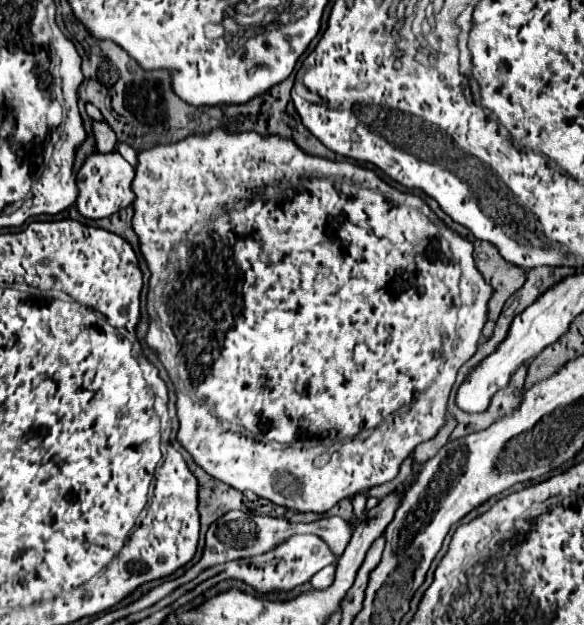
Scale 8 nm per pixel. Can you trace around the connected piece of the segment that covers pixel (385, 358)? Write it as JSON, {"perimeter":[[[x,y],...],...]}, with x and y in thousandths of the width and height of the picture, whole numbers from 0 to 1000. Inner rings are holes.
{"perimeter":[[[363,208],[360,214],[325,218],[301,230],[260,234],[253,240],[243,240],[236,246],[233,285],[226,291],[226,304],[229,304],[226,358],[229,358],[229,371],[240,381],[240,400],[260,435],[257,458],[274,454],[274,442],[288,422],[284,442],[277,442],[277,461],[281,461],[277,490],[271,493],[277,528],[288,534],[288,557],[274,560],[277,563],[274,573],[305,630],[305,643],[301,643],[305,669],[308,669],[305,707],[325,723],[332,739],[346,746],[363,765],[404,784],[428,784],[497,816],[551,822],[586,797],[610,794],[620,784],[671,768],[682,758],[688,736],[702,730],[719,707],[740,701],[750,691],[750,685],[760,682],[767,630],[781,608],[784,589],[815,563],[822,525],[832,515],[832,483],[842,472],[842,459],[818,438],[810,411],[810,389],[798,381],[788,381],[781,371],[760,362],[719,317],[668,301],[637,272],[616,269],[599,259],[565,259],[558,253],[521,246],[507,230],[500,230],[500,224],[486,224],[476,218],[452,221],[442,218],[438,211],[394,214],[387,208]],[[459,298],[476,298],[476,304],[479,298],[483,301],[490,298],[486,301],[490,310],[462,310],[455,304]],[[322,371],[325,371],[325,384],[308,390]],[[524,701],[545,701],[545,704],[538,710],[503,710],[503,707],[521,707]]]}

